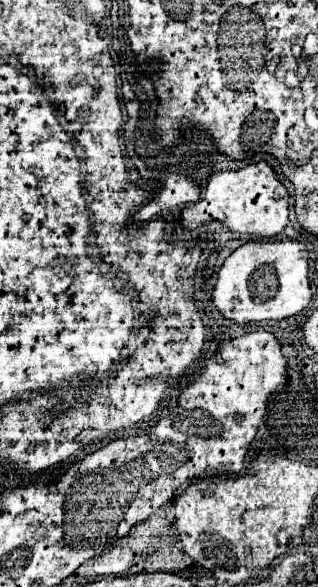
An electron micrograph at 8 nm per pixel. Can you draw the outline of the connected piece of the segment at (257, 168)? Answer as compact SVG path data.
M266 160L238 170L216 172L210 176L200 200L182 210L182 222L186 228L196 228L212 218L222 220L228 230L240 234L258 234L262 238L276 236L288 224L288 188L278 180L274 168Z

